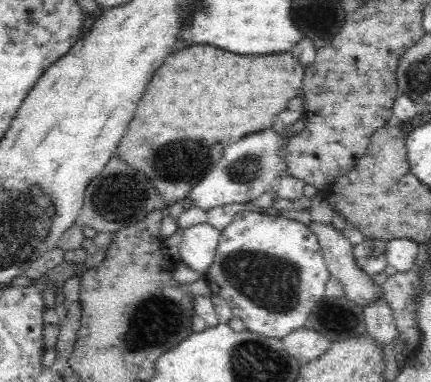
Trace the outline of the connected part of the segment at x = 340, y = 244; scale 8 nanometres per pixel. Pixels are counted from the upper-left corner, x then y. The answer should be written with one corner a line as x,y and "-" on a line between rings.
311,221
310,230
318,238
323,260
332,277
344,285
345,297
360,306
378,300
382,289
354,262
354,245
334,225

